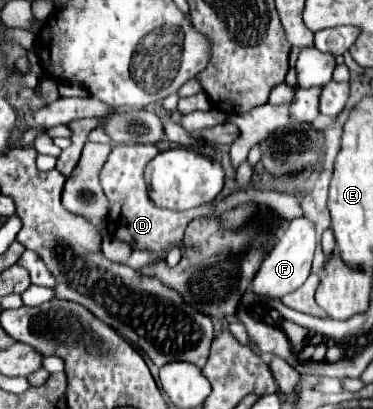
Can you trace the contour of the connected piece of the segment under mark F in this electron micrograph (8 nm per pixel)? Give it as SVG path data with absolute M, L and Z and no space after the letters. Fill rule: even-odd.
M305 217L293 219L289 223L289 227L283 231L283 235L279 235L277 243L273 245L273 249L263 259L257 275L253 277L251 289L255 289L255 293L263 293L265 297L279 297L279 299L283 295L295 291L297 287L301 287L305 283L305 279L311 273L313 251L315 251L315 229L313 229L313 223L309 219L305 219Z

